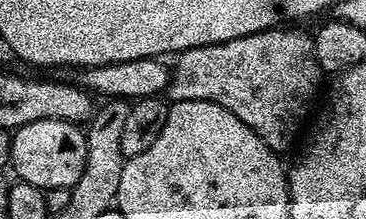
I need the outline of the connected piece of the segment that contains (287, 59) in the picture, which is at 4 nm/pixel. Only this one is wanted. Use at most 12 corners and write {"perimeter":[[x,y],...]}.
{"perimeter":[[267,29],[178,54],[170,102],[226,107],[283,153],[323,70]]}

